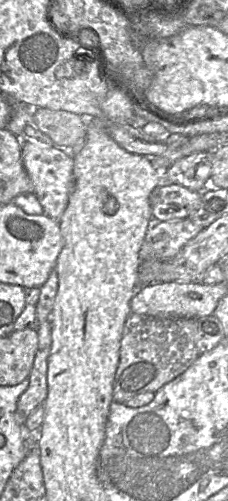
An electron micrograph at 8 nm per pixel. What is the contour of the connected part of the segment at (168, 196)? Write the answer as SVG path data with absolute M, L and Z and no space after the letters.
M160 184L151 192L149 201L155 221L186 219L201 202L202 192L179 184Z

